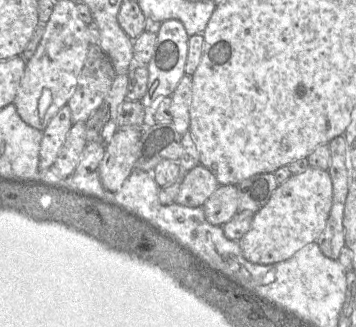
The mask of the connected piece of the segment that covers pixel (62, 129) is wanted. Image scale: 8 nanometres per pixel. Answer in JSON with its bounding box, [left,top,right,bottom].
[36,105,72,174]

